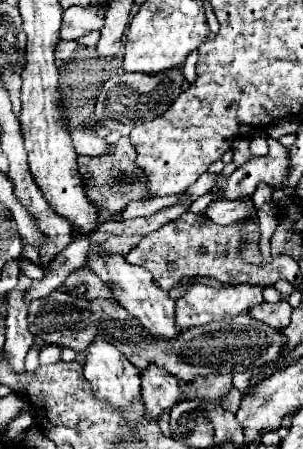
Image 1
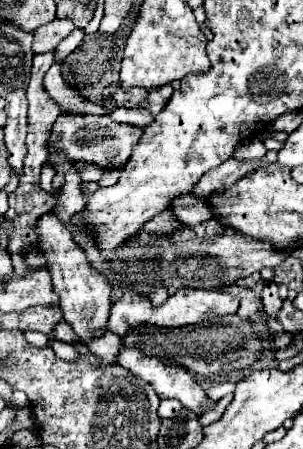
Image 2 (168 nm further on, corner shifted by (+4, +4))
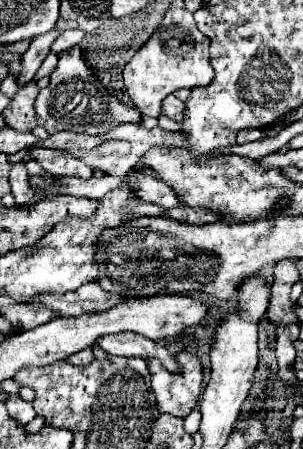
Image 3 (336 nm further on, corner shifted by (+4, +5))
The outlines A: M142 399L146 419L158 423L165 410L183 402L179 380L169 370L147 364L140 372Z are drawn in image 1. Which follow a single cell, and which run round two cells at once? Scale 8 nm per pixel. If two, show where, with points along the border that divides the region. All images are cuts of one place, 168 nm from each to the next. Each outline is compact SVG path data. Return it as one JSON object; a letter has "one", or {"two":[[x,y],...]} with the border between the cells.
{"A":"one"}

